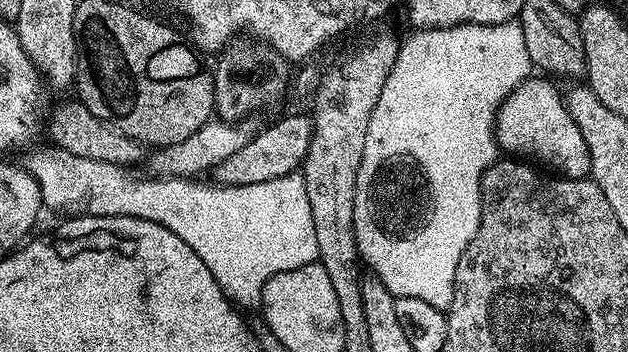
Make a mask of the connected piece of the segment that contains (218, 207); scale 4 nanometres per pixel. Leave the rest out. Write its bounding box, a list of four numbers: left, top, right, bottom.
[25,147,319,311]

